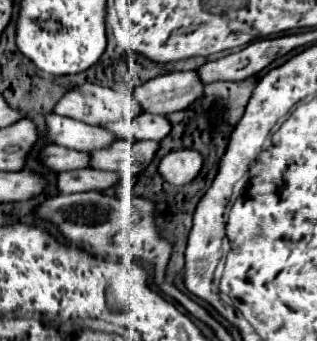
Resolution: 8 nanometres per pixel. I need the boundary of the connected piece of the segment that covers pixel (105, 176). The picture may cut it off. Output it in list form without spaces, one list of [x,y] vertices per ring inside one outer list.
[[[90,167],[78,171],[62,171],[56,175],[56,187],[60,193],[78,193],[78,191],[102,191],[112,187],[118,181],[118,173],[94,171]]]

